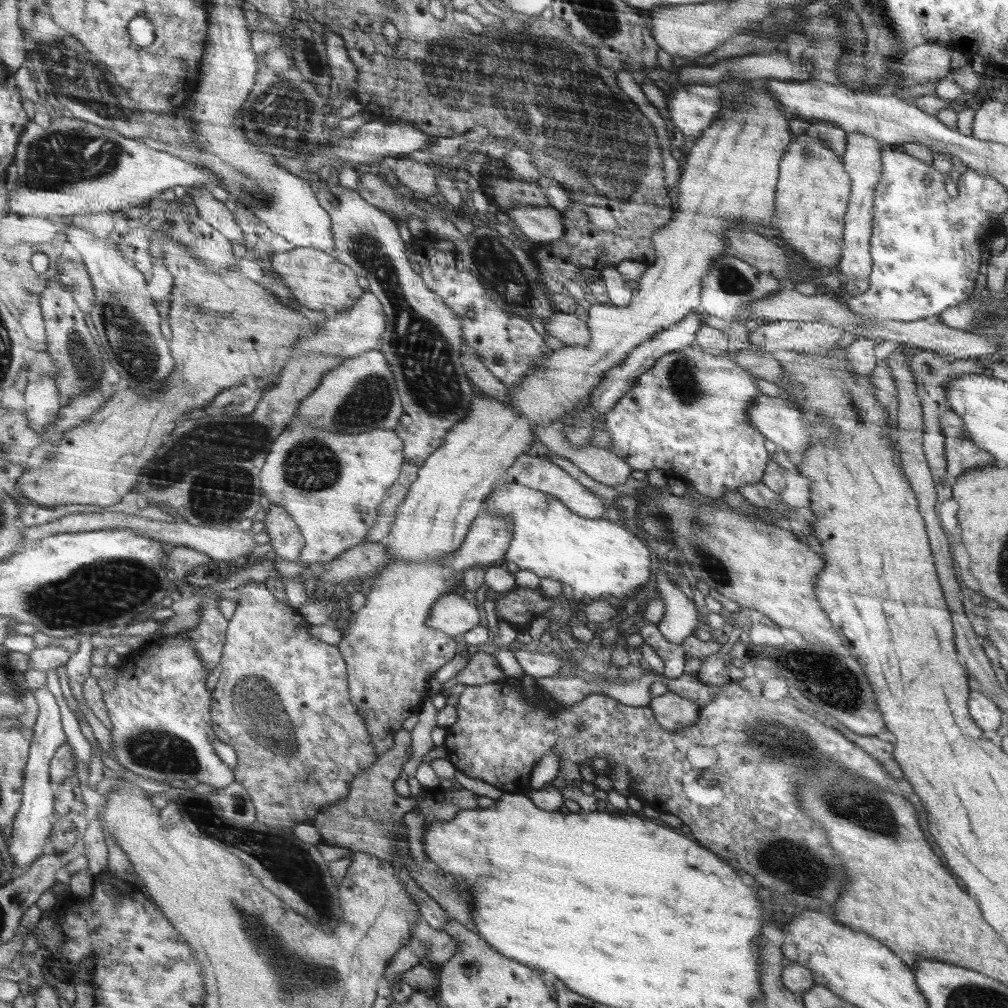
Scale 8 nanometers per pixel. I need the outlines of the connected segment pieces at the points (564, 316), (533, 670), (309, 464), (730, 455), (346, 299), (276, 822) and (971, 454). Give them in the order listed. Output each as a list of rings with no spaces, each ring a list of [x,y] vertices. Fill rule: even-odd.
[[[556,312],[556,314],[552,314],[552,318],[548,318],[543,324],[548,329],[550,336],[558,338],[566,345],[576,346],[580,344],[580,346],[586,346],[586,344],[590,344],[587,321],[579,319],[575,314]]]
[[[523,647],[514,652],[518,664],[522,666],[523,672],[535,678],[554,676],[560,668],[566,666],[566,660],[555,653],[530,652]]]
[[[292,419],[266,458],[261,490],[271,504],[288,512],[306,540],[298,562],[329,562],[362,543],[378,523],[380,504],[406,463],[402,440],[395,429],[343,435]]]
[[[692,345],[679,351],[672,351],[671,354],[660,358],[654,367],[650,367],[643,375],[640,375],[636,379],[635,386],[606,414],[604,423],[608,425],[607,431],[612,435],[610,452],[624,460],[633,470],[646,472],[651,470],[661,470],[662,472],[675,470],[690,489],[695,487],[695,490],[701,495],[715,500],[720,500],[726,492],[738,492],[738,487],[741,485],[760,483],[762,481],[762,472],[765,472],[766,464],[770,460],[770,454],[764,448],[764,436],[758,433],[756,427],[751,423],[750,416],[748,416],[748,408],[751,408],[755,400],[763,395],[754,380],[756,380],[756,376],[752,372],[744,369],[744,367],[740,367],[732,359],[732,351],[713,355],[702,350],[698,345]]]
[[[294,247],[288,252],[276,252],[270,254],[270,267],[274,272],[277,272],[283,282],[290,288],[293,297],[300,304],[312,310],[323,310],[325,314],[332,316],[340,313],[340,311],[350,311],[355,306],[356,299],[362,296],[362,287],[356,282],[356,274],[354,270],[343,264],[336,262],[332,258],[332,253],[322,251],[312,247]]]
[[[244,584],[236,592],[240,593],[238,606],[229,626],[227,646],[220,664],[219,672],[214,682],[215,702],[212,703],[212,712],[215,718],[215,730],[218,738],[235,749],[237,764],[235,768],[236,782],[242,784],[250,796],[255,808],[255,819],[278,830],[292,830],[294,826],[302,824],[310,818],[315,818],[318,812],[334,800],[341,801],[347,797],[353,777],[362,771],[369,770],[368,766],[376,760],[375,744],[370,740],[370,732],[367,722],[359,716],[359,710],[351,700],[351,692],[347,680],[347,663],[340,654],[338,647],[326,642],[320,642],[318,638],[312,638],[310,622],[294,607],[279,602],[266,588],[265,584]]]
[[[942,425],[944,433],[944,449],[947,458],[947,482],[953,488],[960,475],[976,468],[996,467],[1000,463],[990,452],[978,447],[970,437],[964,435],[964,430],[956,426]]]

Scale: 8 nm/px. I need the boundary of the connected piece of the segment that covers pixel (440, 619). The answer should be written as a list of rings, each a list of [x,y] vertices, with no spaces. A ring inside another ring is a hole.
[[[456,593],[448,594],[434,604],[427,620],[427,624],[432,628],[450,636],[460,636],[483,623],[475,600]]]

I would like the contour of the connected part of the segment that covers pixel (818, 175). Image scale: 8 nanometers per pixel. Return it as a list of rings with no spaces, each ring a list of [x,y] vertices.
[[[811,130],[796,136],[780,163],[780,192],[776,192],[776,218],[782,238],[811,266],[833,268],[843,252],[844,214],[850,201],[851,180],[843,160]]]

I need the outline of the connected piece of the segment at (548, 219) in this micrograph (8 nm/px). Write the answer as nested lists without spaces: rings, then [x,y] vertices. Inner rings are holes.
[[[514,206],[506,212],[529,240],[550,244],[564,236],[562,212],[552,206]]]

